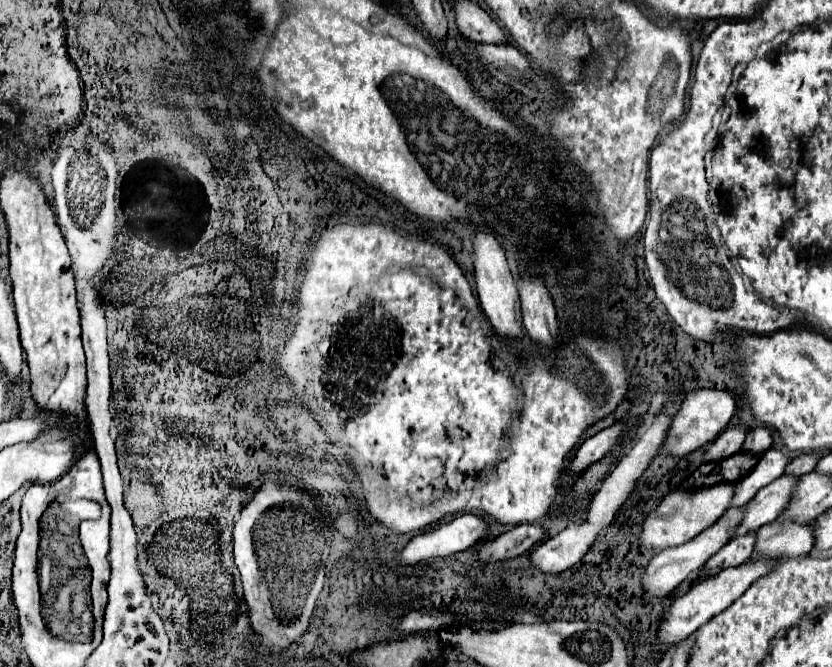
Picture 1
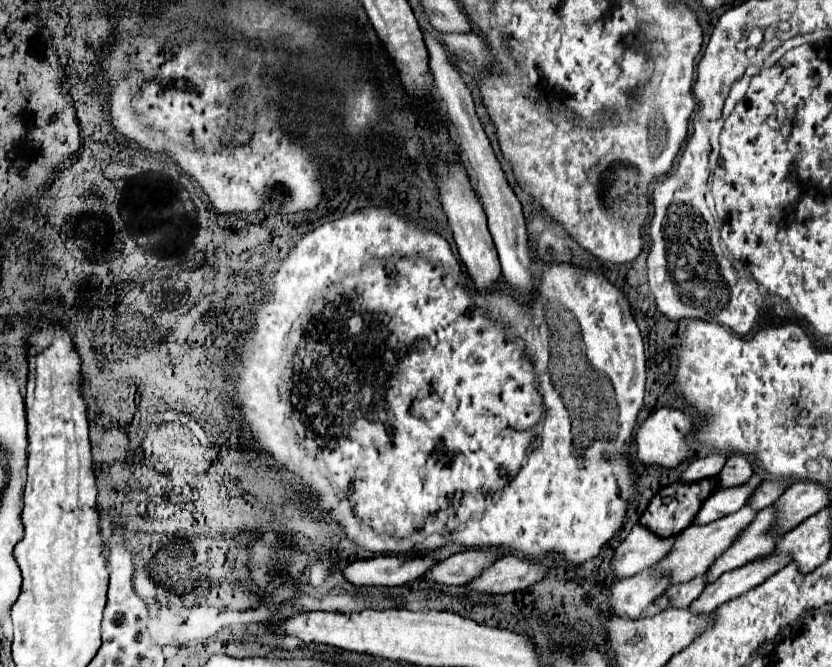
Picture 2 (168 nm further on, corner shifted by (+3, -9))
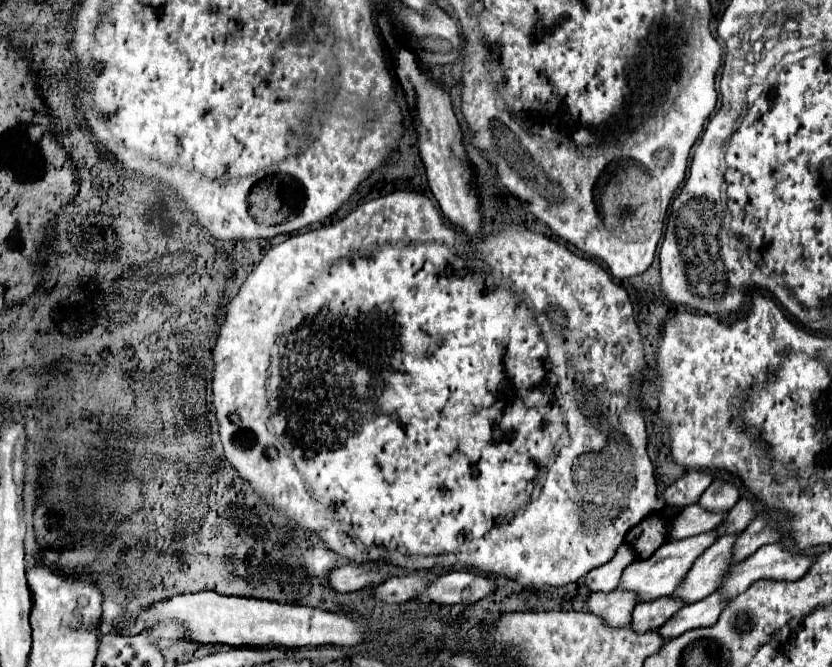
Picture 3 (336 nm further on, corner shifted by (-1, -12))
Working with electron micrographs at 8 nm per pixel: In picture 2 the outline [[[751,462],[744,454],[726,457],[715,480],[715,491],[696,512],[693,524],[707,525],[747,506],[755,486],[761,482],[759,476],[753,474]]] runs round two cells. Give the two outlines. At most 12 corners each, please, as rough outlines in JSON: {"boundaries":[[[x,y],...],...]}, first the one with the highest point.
{"boundaries":[[[727,456],[715,491],[746,485],[753,474],[750,457]],[[759,476],[713,491],[693,524],[707,525],[747,506]]]}

